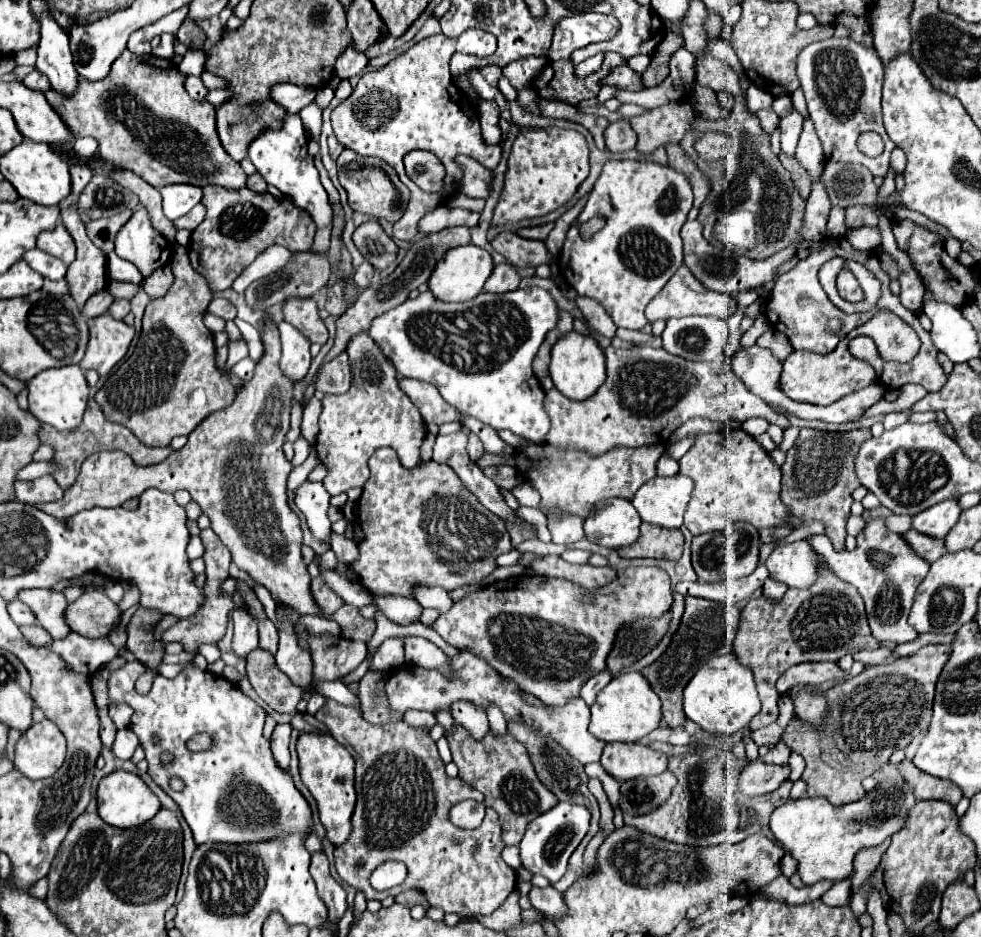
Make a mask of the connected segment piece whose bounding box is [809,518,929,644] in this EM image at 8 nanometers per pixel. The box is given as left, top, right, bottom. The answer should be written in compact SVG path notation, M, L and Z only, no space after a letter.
M873 518L867 522L867 526L857 534L857 548L853 552L837 552L827 536L811 536L809 542L825 558L825 562L833 566L837 576L857 588L865 602L873 636L879 642L905 644L917 638L917 632L913 632L913 628L907 624L907 616L913 604L915 590L927 576L929 568L927 562L913 552L913 548L903 540L901 534L885 528L885 518Z

